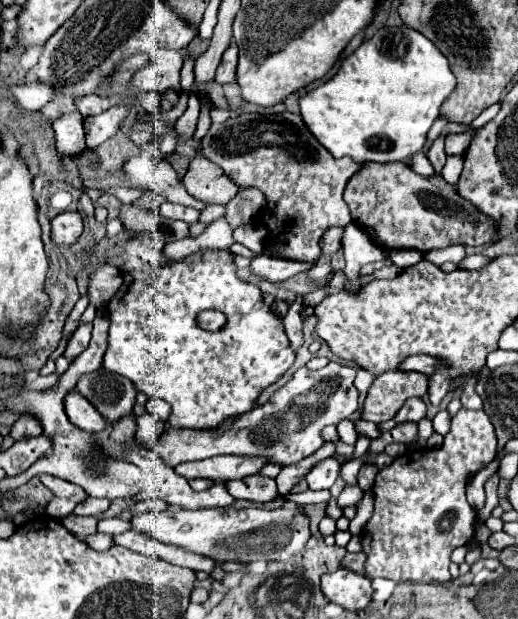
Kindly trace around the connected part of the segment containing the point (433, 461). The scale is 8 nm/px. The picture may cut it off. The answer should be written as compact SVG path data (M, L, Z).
M460 410L452 418L452 428L444 438L444 444L436 450L414 450L392 460L390 466L382 468L372 486L374 492L374 514L366 524L362 546L368 554L366 576L368 578L390 578L394 582L446 582L450 580L450 554L454 548L464 546L474 536L476 512L466 502L466 486L482 468L486 468L498 454L498 438L494 424L486 412Z

